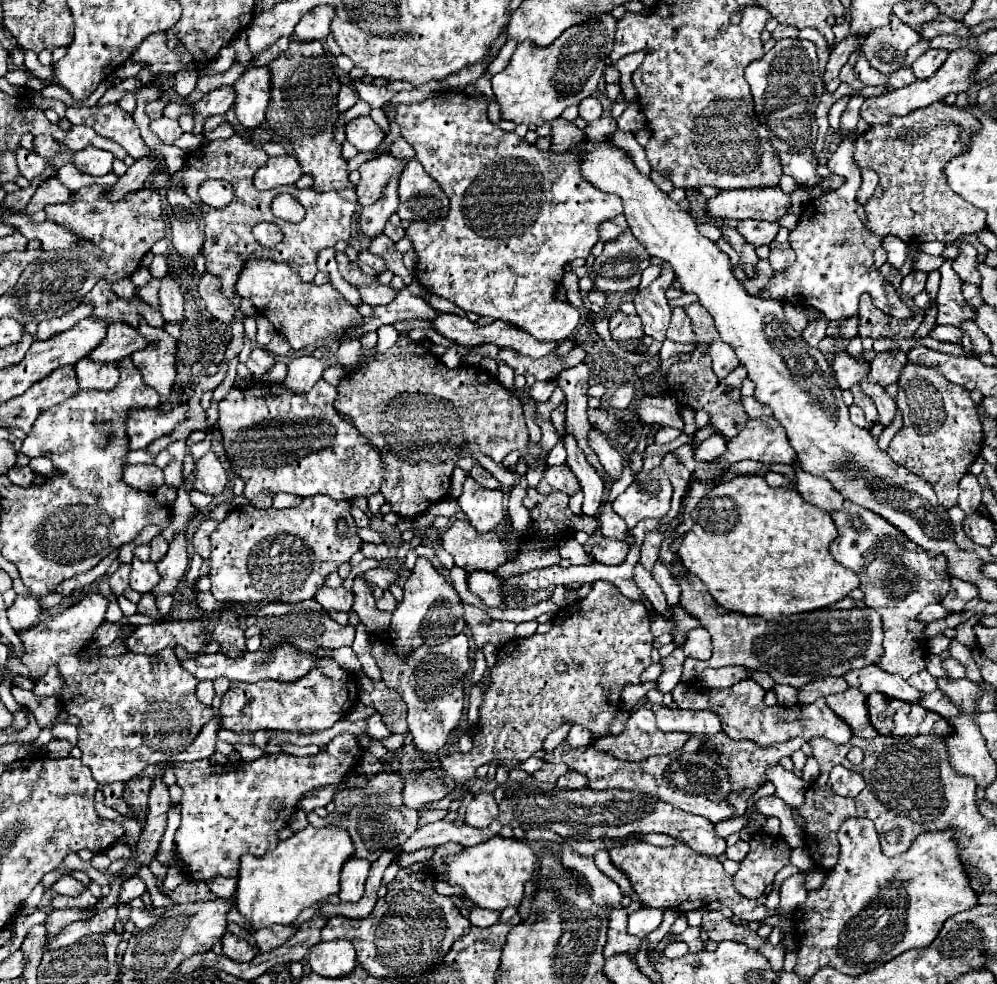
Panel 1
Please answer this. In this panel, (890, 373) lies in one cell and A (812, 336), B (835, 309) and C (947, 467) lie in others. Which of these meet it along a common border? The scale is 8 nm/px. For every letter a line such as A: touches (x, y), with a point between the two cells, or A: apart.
A: apart
B: apart
C: touches (899, 370)

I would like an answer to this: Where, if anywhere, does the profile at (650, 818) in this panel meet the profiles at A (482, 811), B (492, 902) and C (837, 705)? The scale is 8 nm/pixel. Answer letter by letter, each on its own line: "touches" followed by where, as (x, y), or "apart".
A: touches (487, 825)
B: touches (482, 841)
C: apart

